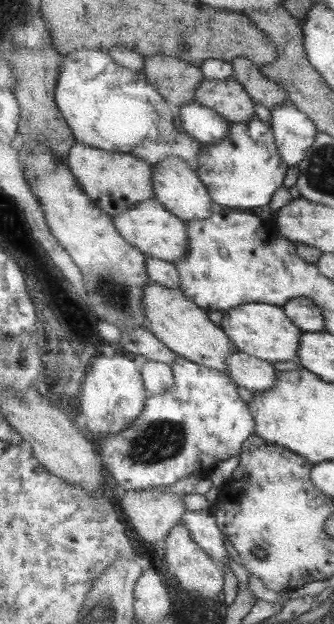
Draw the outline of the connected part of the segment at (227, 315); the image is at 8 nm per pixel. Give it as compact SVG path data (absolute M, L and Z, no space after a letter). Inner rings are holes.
M247 303L223 311L220 327L234 340L240 352L257 357L268 363L291 361L299 357L303 331L295 325L283 307L267 303Z

